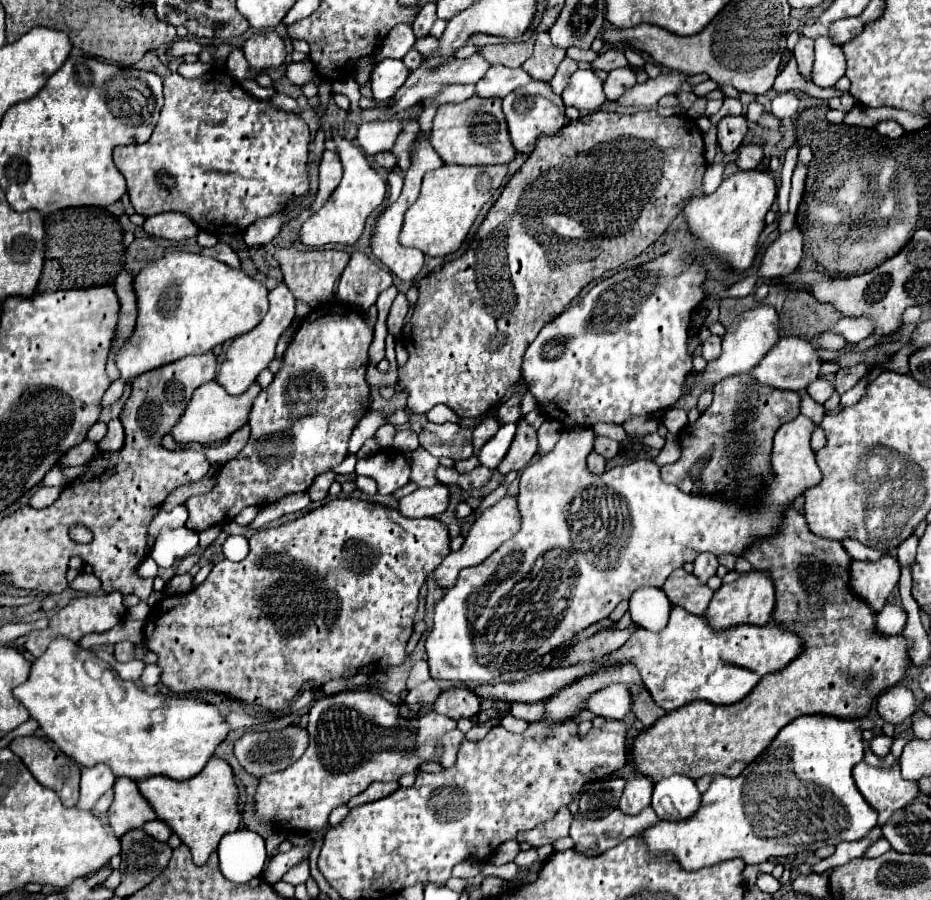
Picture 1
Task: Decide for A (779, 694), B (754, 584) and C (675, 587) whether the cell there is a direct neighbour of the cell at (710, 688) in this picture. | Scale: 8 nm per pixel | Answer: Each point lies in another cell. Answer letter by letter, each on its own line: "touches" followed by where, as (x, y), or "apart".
A: touches (750, 691)
B: touches (733, 625)
C: touches (687, 610)

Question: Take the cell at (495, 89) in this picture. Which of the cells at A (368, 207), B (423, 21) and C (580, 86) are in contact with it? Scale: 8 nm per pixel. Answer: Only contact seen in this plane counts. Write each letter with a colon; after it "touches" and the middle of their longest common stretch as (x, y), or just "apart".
A: apart
B: apart
C: apart

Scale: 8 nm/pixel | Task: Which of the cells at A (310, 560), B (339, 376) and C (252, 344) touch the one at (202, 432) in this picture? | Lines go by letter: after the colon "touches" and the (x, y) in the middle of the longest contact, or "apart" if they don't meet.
A: apart
B: touches (251, 405)
C: touches (230, 393)

